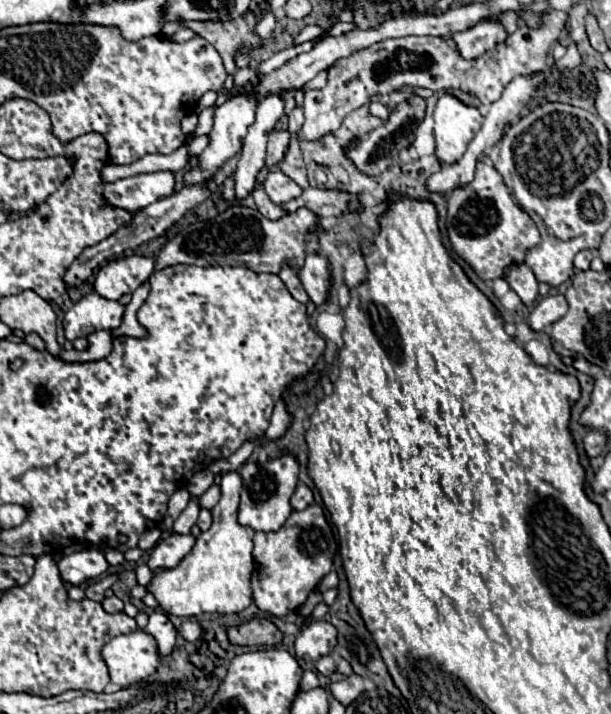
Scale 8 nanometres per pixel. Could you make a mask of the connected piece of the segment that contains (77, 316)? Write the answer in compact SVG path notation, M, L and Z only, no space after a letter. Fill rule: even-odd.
M87 294L67 310L63 320L65 338L73 342L101 328L115 330L123 322L123 310L119 302L105 300L99 294Z

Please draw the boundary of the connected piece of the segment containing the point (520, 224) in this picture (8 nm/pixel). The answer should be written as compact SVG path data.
M485 162L477 164L475 180L467 184L465 188L457 188L447 200L445 224L447 224L451 248L485 282L501 278L509 264L519 262L521 246L523 246L523 256L525 256L529 248L539 244L539 232L537 232L535 222L513 202L501 174Z

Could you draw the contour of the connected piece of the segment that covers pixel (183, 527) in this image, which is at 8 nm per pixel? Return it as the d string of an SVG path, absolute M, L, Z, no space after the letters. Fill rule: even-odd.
M191 498L189 506L173 522L173 532L177 532L177 534L189 534L191 528L195 526L195 522L197 522L197 516L199 516L199 504L197 504L197 498Z

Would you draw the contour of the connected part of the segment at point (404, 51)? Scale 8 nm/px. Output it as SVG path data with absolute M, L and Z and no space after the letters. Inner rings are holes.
M551 10L549 14L541 14L543 28L531 30L527 26L519 26L503 44L485 52L477 60L465 60L457 54L451 38L435 38L435 36L403 36L391 38L385 42L377 42L349 58L341 58L329 68L327 86L321 90L305 92L305 122L297 132L301 142L321 140L325 134L335 132L343 118L369 102L373 94L387 94L399 90L401 86L425 86L435 92L451 92L459 90L465 94L473 94L481 100L483 106L491 106L501 98L505 86L521 76L535 74L545 70L547 52L557 42L559 32L565 28L567 12Z

